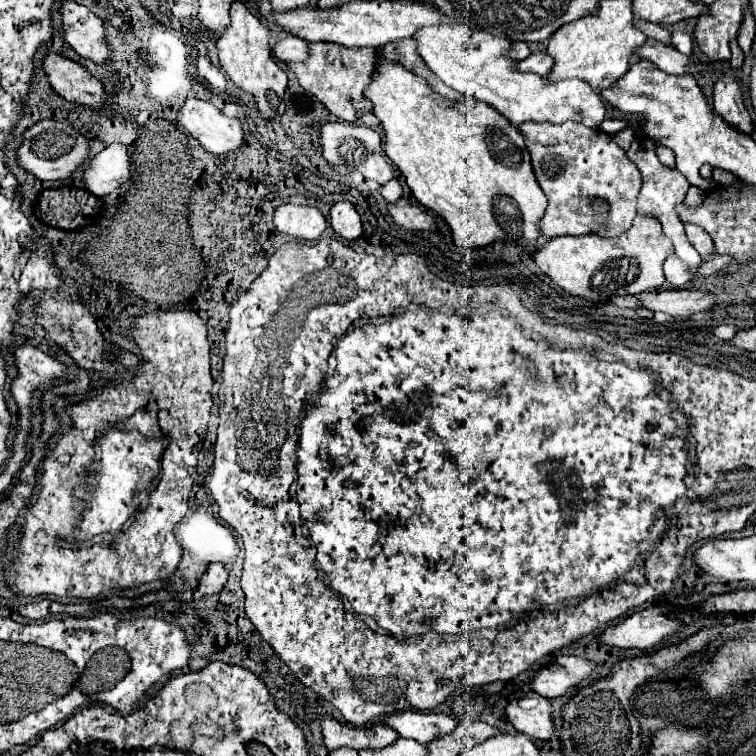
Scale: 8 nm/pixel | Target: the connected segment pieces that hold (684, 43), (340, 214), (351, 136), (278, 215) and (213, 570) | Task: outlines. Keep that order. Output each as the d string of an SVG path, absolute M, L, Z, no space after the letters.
M675 30L673 32L673 46L677 50L683 50L683 54L691 54L691 46L693 46L691 34L687 34L685 30Z
M349 200L337 202L331 212L331 228L345 240L355 240L361 236L361 216Z
M329 122L321 128L321 144L323 144L323 156L329 164L359 170L367 180L375 180L379 184L385 184L393 178L393 168L387 164L383 156L381 136L371 128L357 126L351 122Z
M301 204L277 206L273 214L273 222L279 232L303 240L317 240L327 226L327 220L319 208L301 206Z
M209 564L205 576L199 582L199 592L201 594L221 592L221 588L227 582L227 576L229 576L229 572L227 572L227 568L223 564Z

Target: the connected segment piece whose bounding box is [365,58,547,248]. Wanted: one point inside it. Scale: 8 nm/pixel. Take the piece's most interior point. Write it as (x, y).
(459, 160)

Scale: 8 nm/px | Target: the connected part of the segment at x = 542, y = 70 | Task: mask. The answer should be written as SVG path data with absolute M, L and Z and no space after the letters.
M535 52L529 58L521 60L517 64L517 68L521 72L533 72L533 74L539 74L539 76L547 76L553 68L553 58L547 52Z

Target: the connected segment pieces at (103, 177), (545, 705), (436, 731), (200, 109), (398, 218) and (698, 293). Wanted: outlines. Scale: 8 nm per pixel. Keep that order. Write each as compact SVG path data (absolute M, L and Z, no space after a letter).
M109 144L103 152L89 160L89 168L85 170L87 190L95 196L111 194L131 180L131 166L129 150L123 148L123 144Z
M533 692L533 696L525 698L523 702L511 702L507 706L509 722L523 734L535 740L549 740L555 734L553 722L553 706L547 698Z
M407 710L401 714L389 716L385 720L385 724L395 728L399 732L399 736L417 740L419 744L427 746L441 736L449 736L449 732L453 732L453 728L457 728L459 722L445 714L435 714L435 712L427 714L427 712Z
M197 98L185 100L177 120L211 154L227 154L245 144L241 120L225 116L211 102Z
M395 202L389 204L389 214L399 226L407 230L437 230L437 218L421 210L421 206L413 206L409 202Z
M681 288L681 290L659 290L645 292L639 296L641 304L655 312L665 312L673 318L689 318L697 312L709 310L715 304L715 294L705 290Z

